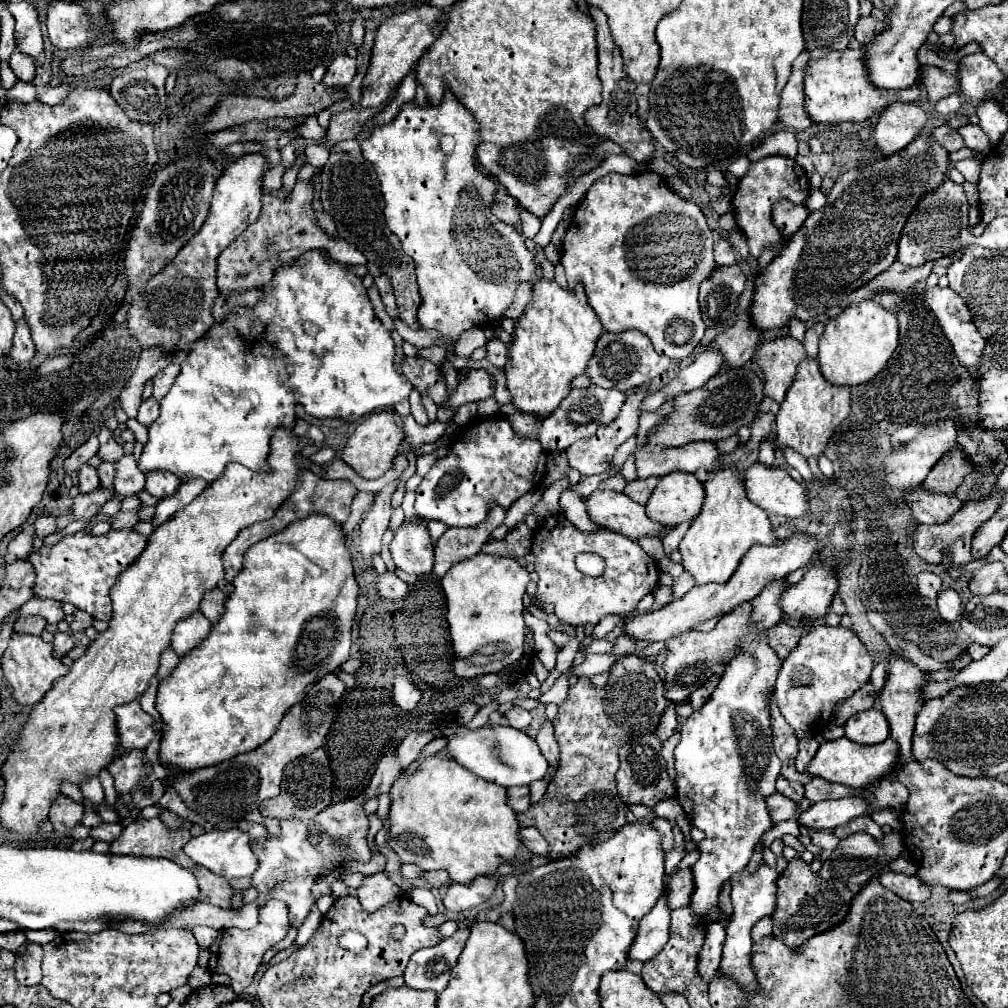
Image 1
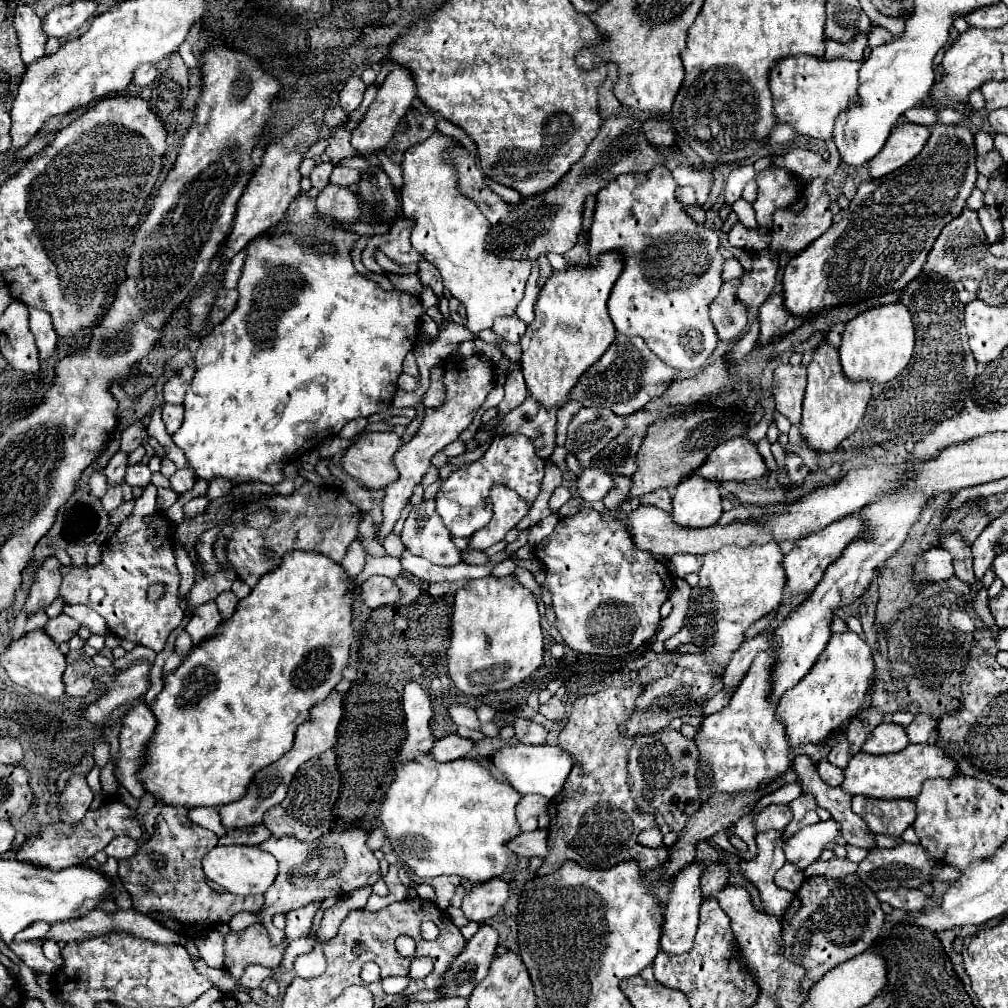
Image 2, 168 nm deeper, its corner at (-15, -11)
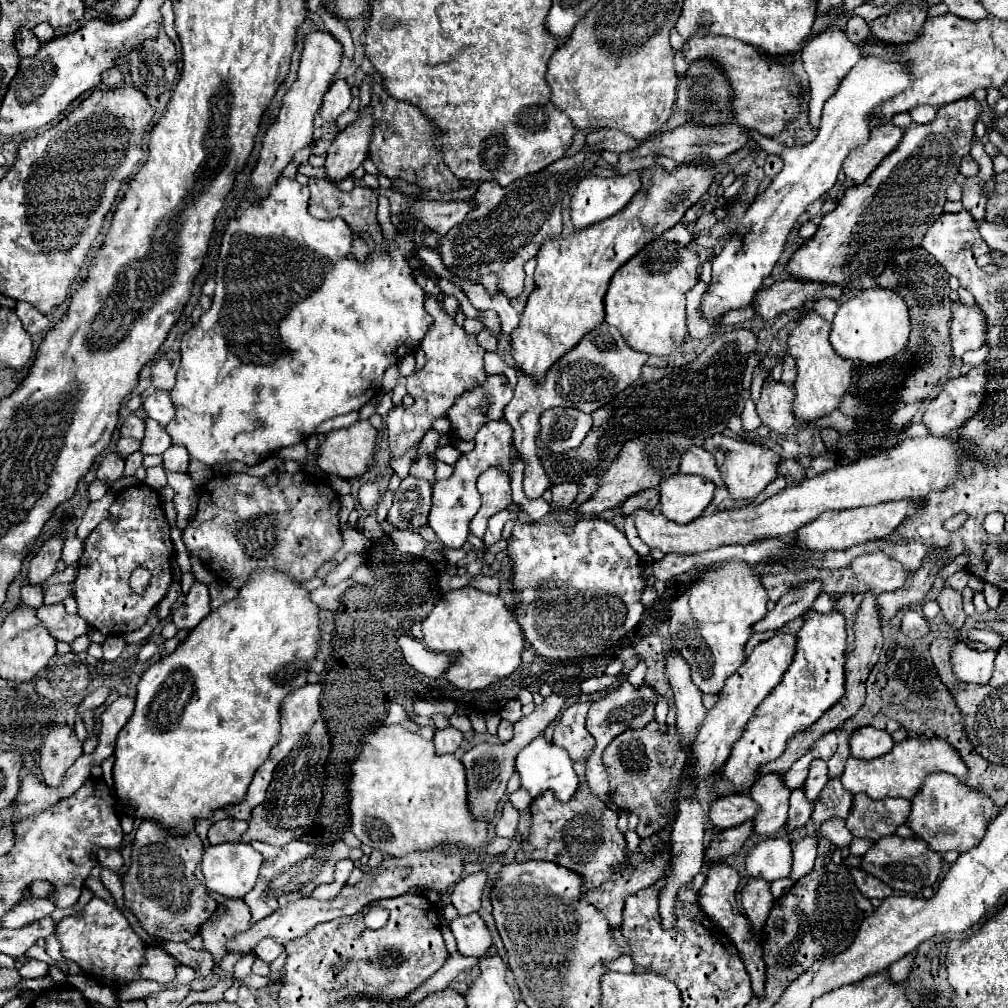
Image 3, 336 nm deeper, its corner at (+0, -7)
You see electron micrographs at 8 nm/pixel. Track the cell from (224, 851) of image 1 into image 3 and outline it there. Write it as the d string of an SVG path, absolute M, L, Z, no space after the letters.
M220 843L212 845L202 857L202 873L206 889L224 897L244 897L256 883L258 869L262 865L262 853L246 843Z

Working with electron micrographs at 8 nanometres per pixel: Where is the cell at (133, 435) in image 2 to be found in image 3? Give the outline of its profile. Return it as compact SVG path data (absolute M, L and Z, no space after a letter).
M130 415L124 423L122 423L122 429L120 429L120 435L122 437L136 437L136 439L144 439L144 419L136 417L136 415Z

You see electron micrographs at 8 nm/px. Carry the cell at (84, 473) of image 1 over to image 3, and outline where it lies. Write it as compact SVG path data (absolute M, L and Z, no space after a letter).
M122 437L122 439L118 441L116 451L118 451L122 457L128 457L130 453L140 451L140 447L142 447L142 441L136 441L134 437Z

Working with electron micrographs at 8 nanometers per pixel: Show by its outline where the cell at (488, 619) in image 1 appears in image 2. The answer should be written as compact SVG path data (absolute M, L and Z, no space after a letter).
M489 575L465 583L455 593L451 619L453 627L447 649L447 669L449 677L467 695L509 689L527 679L543 663L537 593L523 587L513 575L499 579Z

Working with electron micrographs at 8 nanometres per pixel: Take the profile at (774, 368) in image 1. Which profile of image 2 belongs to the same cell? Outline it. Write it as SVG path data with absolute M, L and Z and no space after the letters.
M783 363L773 373L773 397L775 409L785 415L793 425L801 421L801 403L805 393L807 367Z

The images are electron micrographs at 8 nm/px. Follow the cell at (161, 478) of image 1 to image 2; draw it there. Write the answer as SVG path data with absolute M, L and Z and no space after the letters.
M177 469L175 475L169 481L171 481L171 489L177 495L183 495L183 493L193 489L193 485L195 485L195 473L193 473L193 469Z

